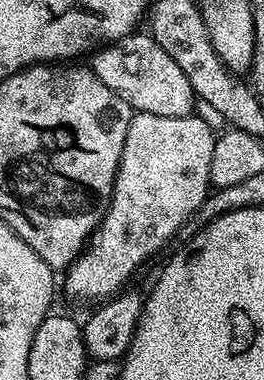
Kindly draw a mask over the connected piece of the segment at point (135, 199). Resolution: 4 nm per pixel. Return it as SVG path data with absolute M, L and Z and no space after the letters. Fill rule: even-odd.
M135 113L131 116L131 124L129 125L129 133L125 133L125 149L121 153L121 161L117 169L117 177L115 185L111 188L111 204L107 210L107 215L103 219L103 226L98 227L93 234L86 247L83 248L70 267L66 268L64 277L61 279L61 287L67 290L67 295L71 299L80 299L83 303L91 303L90 305L98 304L100 301L106 301L122 292L128 286L127 283L131 279L131 274L138 269L142 263L147 263L171 238L182 232L183 226L186 223L192 222L197 213L197 209L207 200L209 188L211 187L211 166L213 165L213 145L215 144L217 135L214 130L211 130L209 125L201 121L194 113L185 117L157 117L156 115L144 115Z

